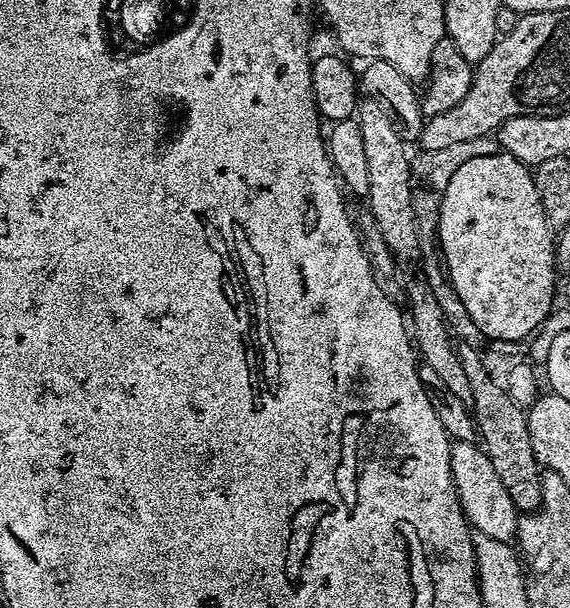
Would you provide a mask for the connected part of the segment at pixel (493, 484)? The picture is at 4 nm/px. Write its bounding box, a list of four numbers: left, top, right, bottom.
[449,441,519,543]

